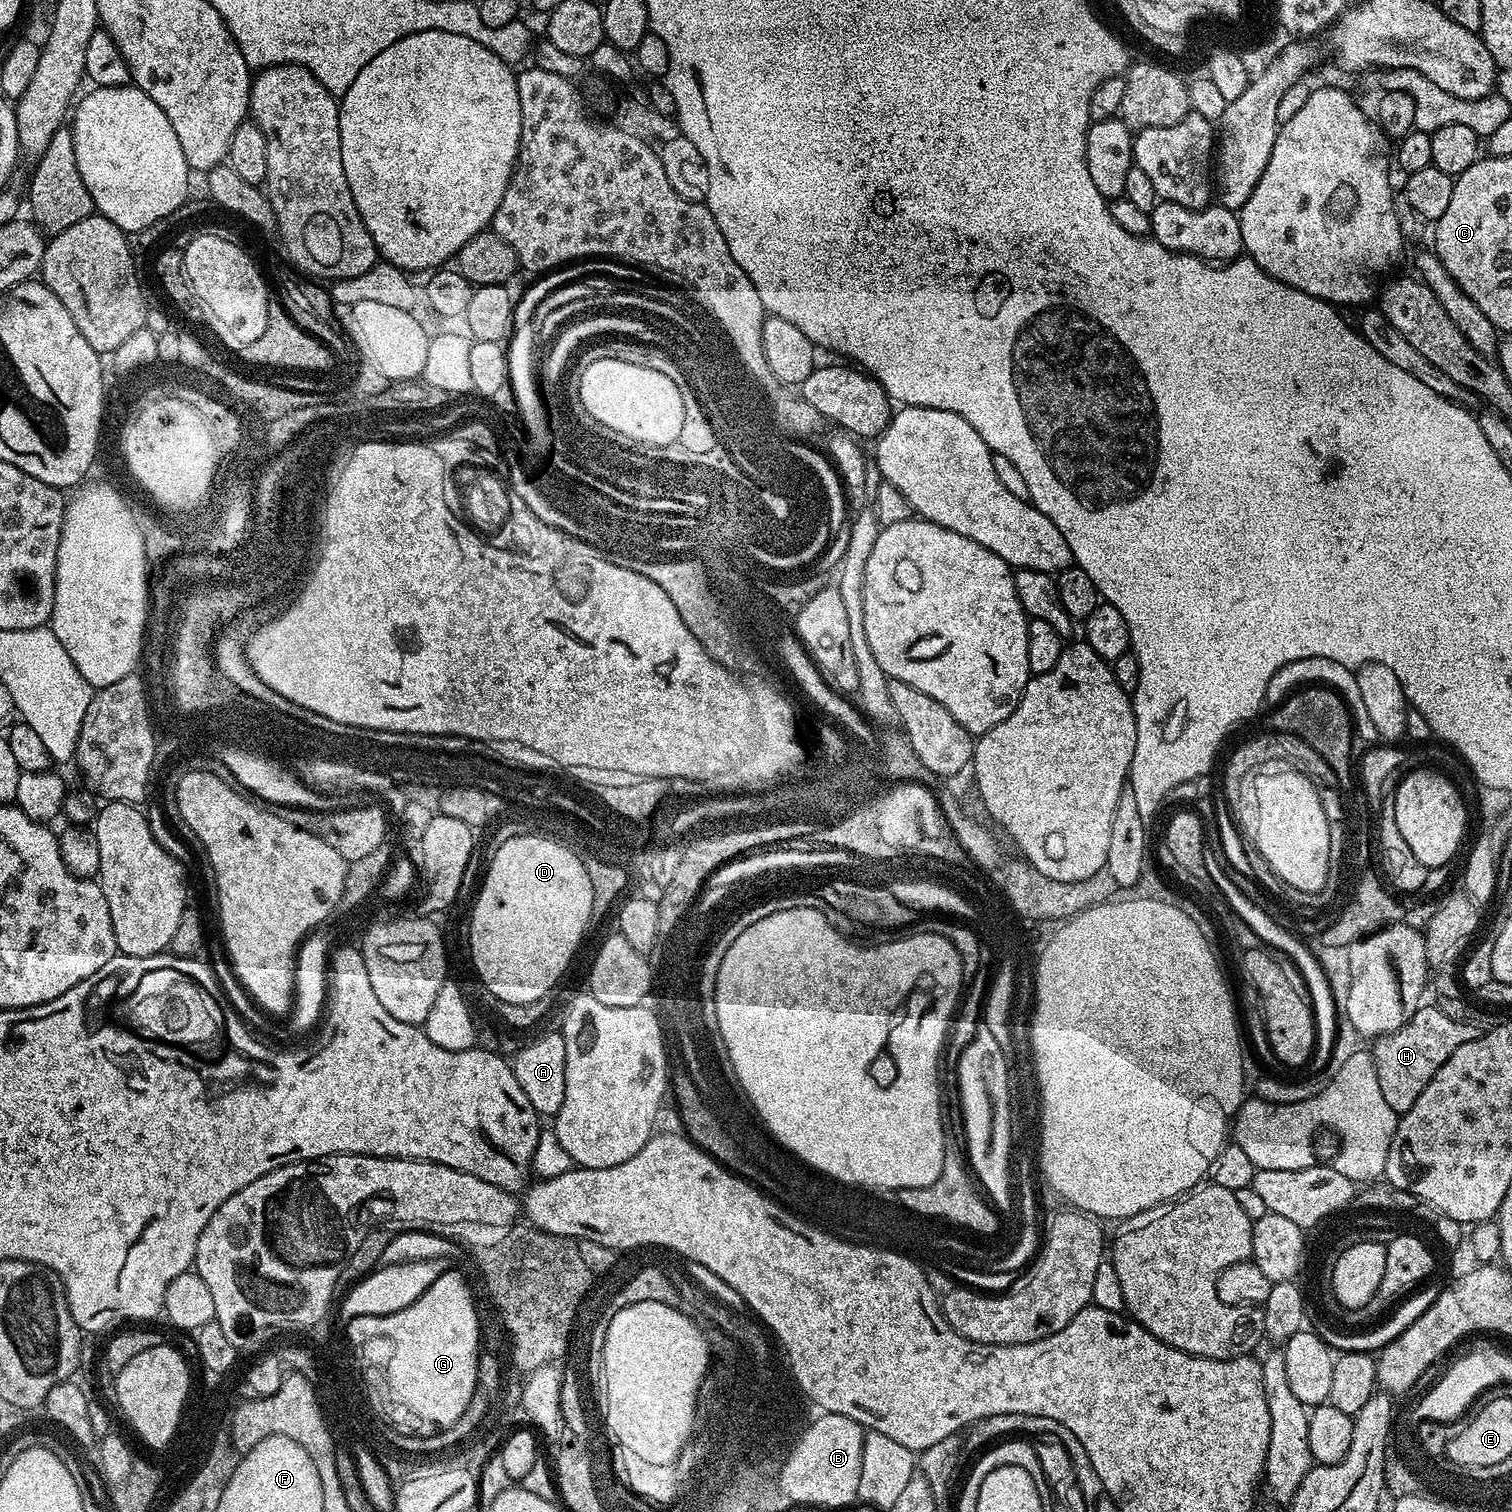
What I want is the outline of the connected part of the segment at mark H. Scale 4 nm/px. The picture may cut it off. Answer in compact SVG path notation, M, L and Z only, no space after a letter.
M1422 1006L1398 1030L1379 1037L1375 1041L1376 1048L1371 1049L1372 1061L1376 1063L1378 1070L1378 1086L1382 1086L1382 1095L1390 1105L1390 1110L1402 1114L1414 1106L1418 1094L1426 1090L1426 1082L1438 1074L1442 1062L1458 1050L1466 1042L1470 1042L1477 1036L1478 1030L1469 1024L1454 1022L1454 1018L1446 1018L1438 1006Z

